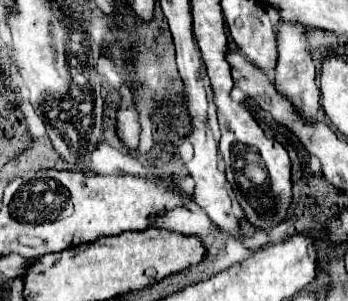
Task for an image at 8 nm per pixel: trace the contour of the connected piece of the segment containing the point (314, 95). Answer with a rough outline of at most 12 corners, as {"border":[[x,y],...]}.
{"border":[[277,22],[275,84],[307,122],[319,86],[307,26]]}

